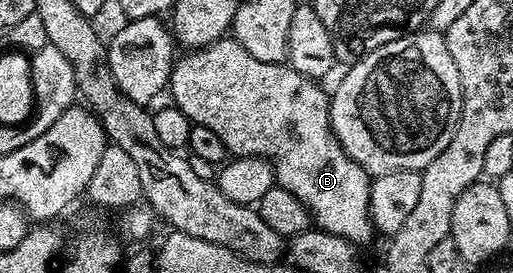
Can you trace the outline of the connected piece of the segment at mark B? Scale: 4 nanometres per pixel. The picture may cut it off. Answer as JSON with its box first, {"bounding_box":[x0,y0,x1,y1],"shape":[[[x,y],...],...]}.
{"bounding_box":[170,38,374,246],"shape":[[[234,38],[216,40],[205,48],[189,51],[181,60],[179,57],[173,63],[170,81],[171,103],[180,108],[188,120],[206,126],[206,130],[214,130],[233,157],[263,156],[272,161],[276,169],[276,184],[302,202],[315,227],[336,234],[354,245],[365,246],[374,237],[370,214],[372,180],[368,171],[345,154],[338,138],[332,133],[328,113],[330,96],[320,87],[317,81],[298,74],[298,70],[287,63],[258,62],[258,58],[254,58],[254,54],[246,54]]]}

